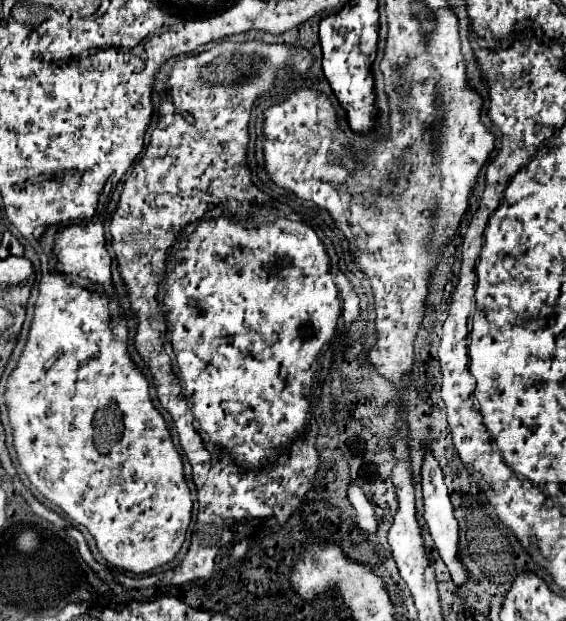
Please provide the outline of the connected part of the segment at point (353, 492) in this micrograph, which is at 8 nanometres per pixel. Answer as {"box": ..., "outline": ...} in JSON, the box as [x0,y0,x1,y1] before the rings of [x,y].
{"box":[348,483,378,533],"outline":[[[350,483],[350,487],[348,487],[348,501],[356,509],[358,527],[368,531],[368,533],[376,533],[378,525],[376,525],[376,519],[374,519],[374,509],[372,509],[370,501],[366,499],[366,495],[362,493],[362,489],[354,483]]]}

